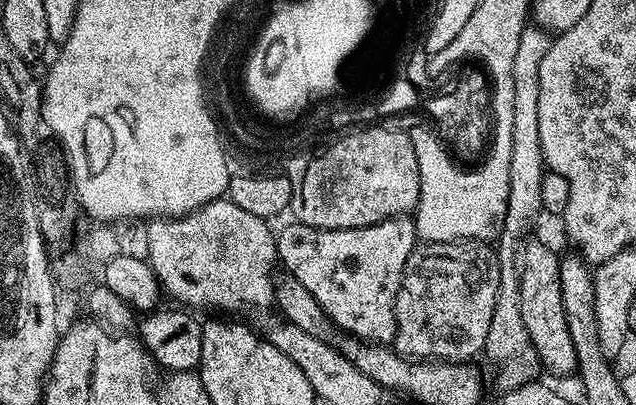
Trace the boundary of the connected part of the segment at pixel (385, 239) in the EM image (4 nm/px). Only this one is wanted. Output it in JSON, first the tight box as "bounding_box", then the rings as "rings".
{"bounding_box":[276,216,419,346],"rings":[[[409,216],[390,217],[379,225],[356,227],[355,229],[317,229],[311,225],[289,223],[276,233],[278,243],[278,259],[289,276],[300,279],[308,291],[312,291],[312,299],[320,303],[322,310],[334,320],[341,332],[358,337],[375,345],[389,346],[396,335],[396,295],[400,291],[400,283],[404,275],[404,267],[408,263],[408,255],[419,244],[418,232]]]}

